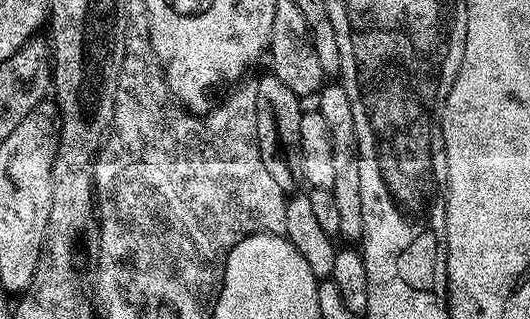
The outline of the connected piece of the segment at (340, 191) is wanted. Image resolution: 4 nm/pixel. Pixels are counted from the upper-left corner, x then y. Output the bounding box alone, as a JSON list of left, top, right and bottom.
[317,81,365,241]

